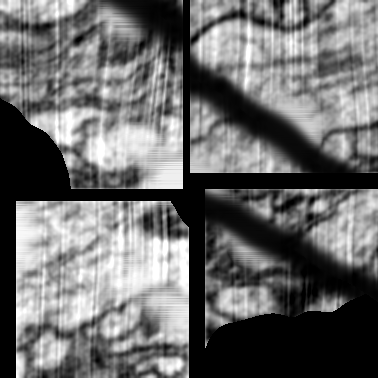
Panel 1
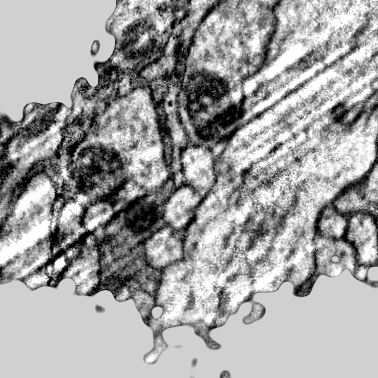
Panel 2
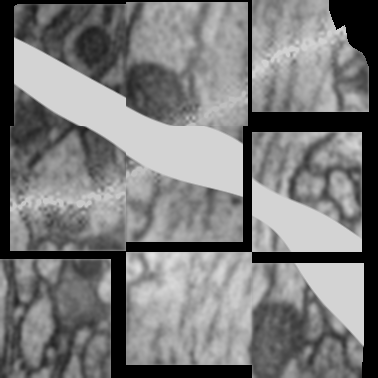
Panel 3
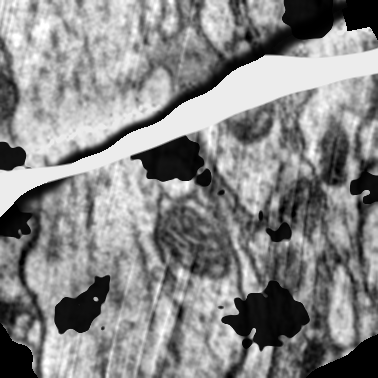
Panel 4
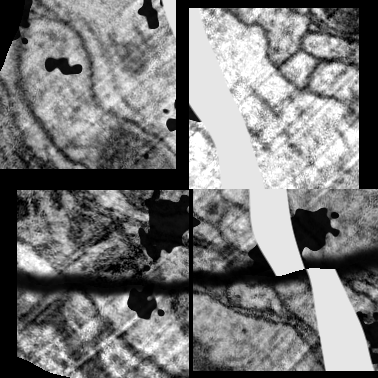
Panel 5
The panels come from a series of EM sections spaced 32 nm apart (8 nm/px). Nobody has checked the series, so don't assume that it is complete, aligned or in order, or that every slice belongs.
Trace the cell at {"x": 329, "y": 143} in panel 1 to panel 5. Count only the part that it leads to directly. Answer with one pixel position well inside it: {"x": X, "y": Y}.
{"x": 207, "y": 202}

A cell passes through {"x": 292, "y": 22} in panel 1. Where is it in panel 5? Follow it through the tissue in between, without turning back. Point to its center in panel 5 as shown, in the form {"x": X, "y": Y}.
{"x": 301, "y": 69}

